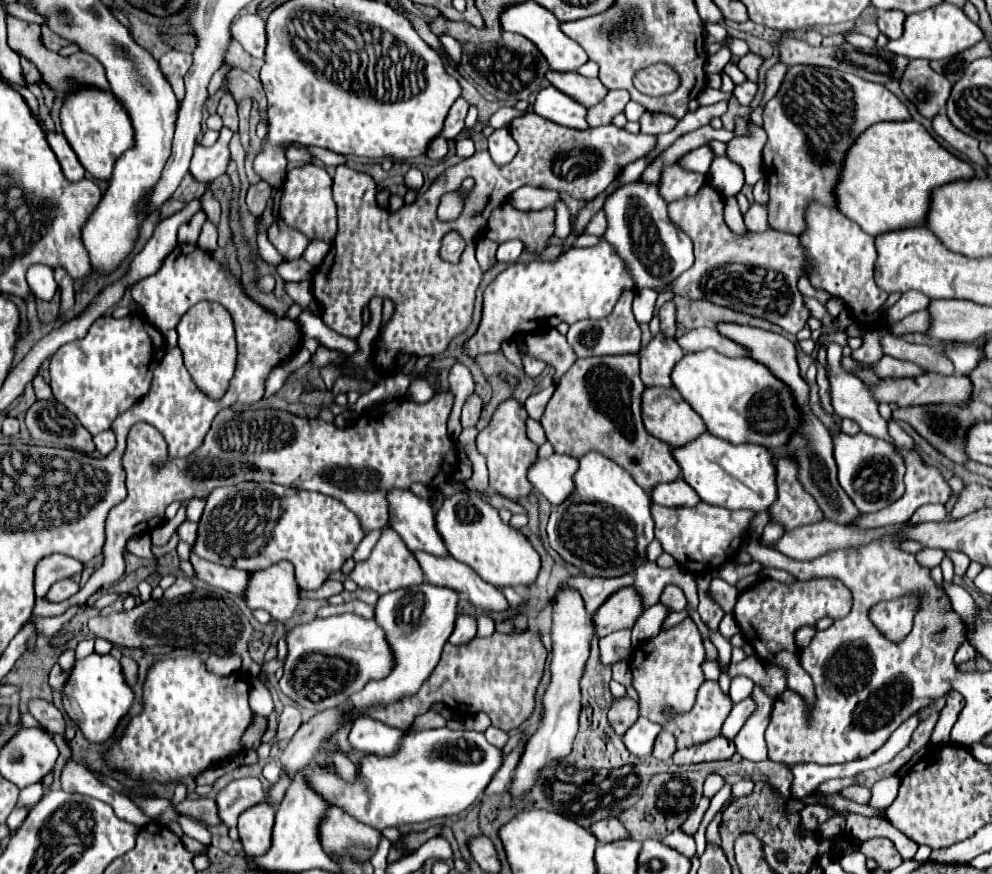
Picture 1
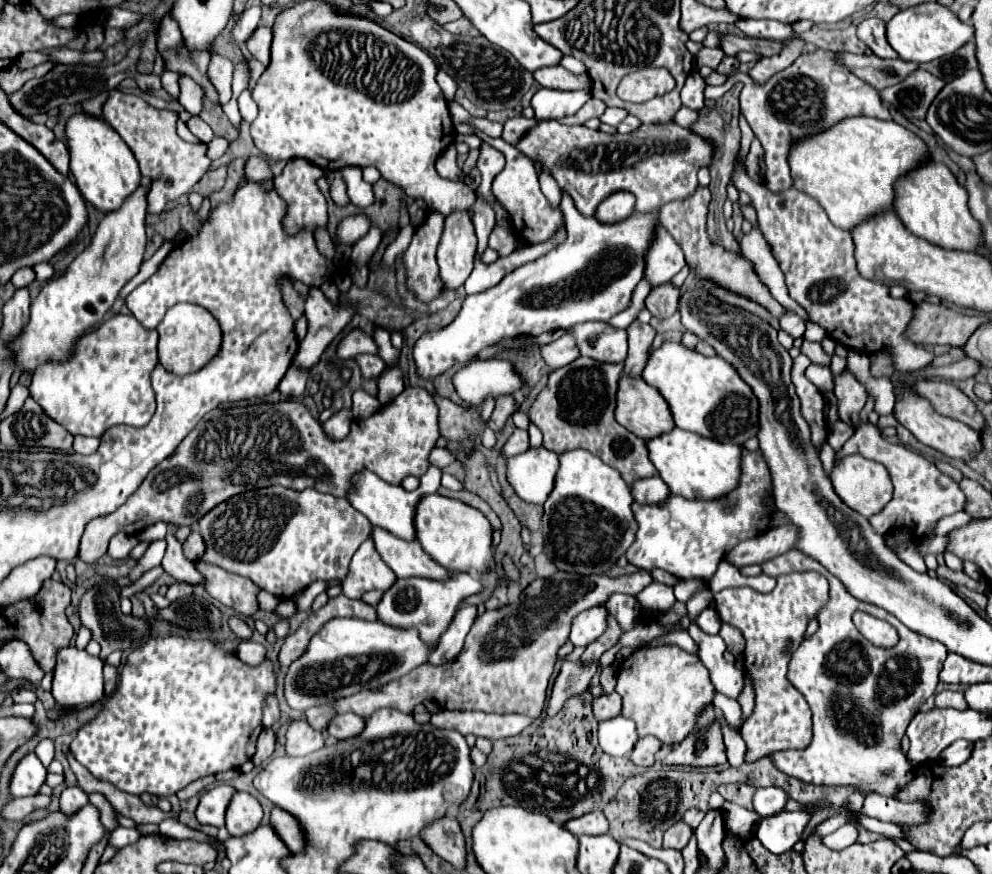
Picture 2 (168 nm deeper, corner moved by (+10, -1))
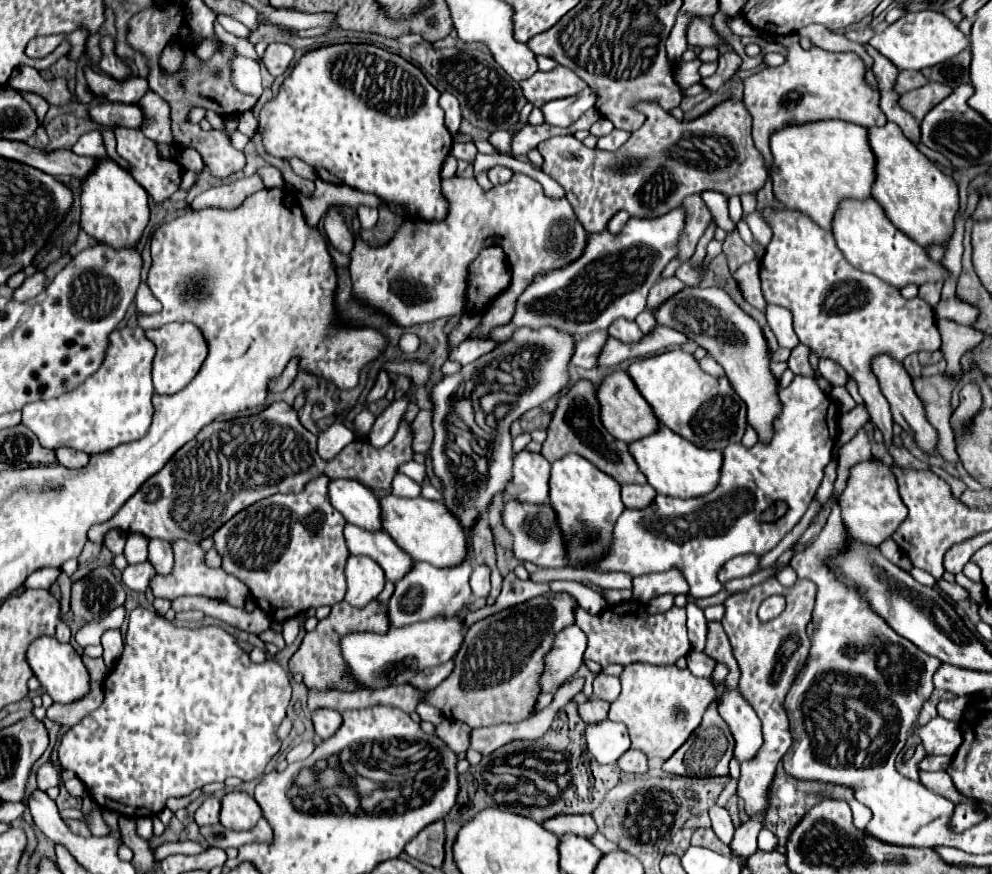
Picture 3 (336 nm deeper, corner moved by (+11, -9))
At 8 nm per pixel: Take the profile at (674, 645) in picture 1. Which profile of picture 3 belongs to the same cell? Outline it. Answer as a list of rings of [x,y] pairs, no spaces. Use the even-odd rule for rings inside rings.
[[[634,662],[620,674],[622,692],[612,702],[608,718],[626,724],[632,748],[642,750],[648,758],[670,758],[700,726],[704,712],[716,700],[716,688],[706,678],[696,678],[688,668],[656,666]]]

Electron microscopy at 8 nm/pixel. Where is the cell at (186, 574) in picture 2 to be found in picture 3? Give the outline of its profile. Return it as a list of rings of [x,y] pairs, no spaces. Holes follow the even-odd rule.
[[[150,540],[148,546],[148,560],[154,564],[156,572],[166,576],[168,572],[172,572],[174,568],[174,552],[172,552],[172,544],[164,542],[164,540]]]

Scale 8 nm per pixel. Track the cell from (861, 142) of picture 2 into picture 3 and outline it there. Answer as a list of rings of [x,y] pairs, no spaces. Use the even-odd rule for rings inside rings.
[[[842,120],[788,126],[772,134],[770,148],[774,154],[770,178],[776,198],[786,208],[806,212],[824,230],[832,230],[832,220],[844,200],[872,198],[876,156],[868,142],[868,128],[864,126]]]

